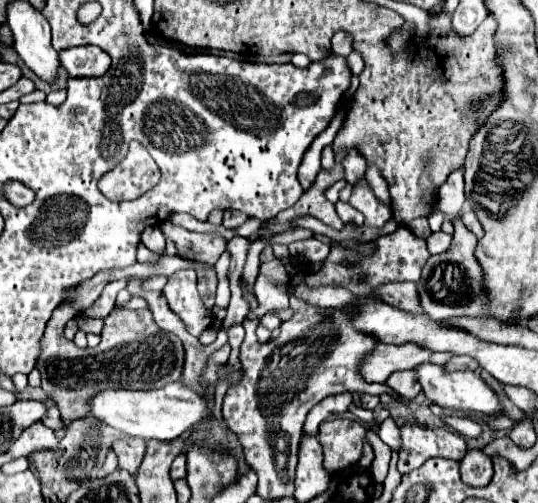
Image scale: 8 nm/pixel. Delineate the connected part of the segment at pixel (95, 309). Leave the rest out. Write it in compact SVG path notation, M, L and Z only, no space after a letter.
M124 277L124 279L118 279L118 281L108 283L108 285L104 287L102 295L98 297L98 301L96 301L92 307L88 307L84 313L86 313L88 317L100 317L100 319L104 319L104 317L114 309L116 295L118 295L118 291L122 291L122 289L126 287L128 281L130 281L130 279Z

